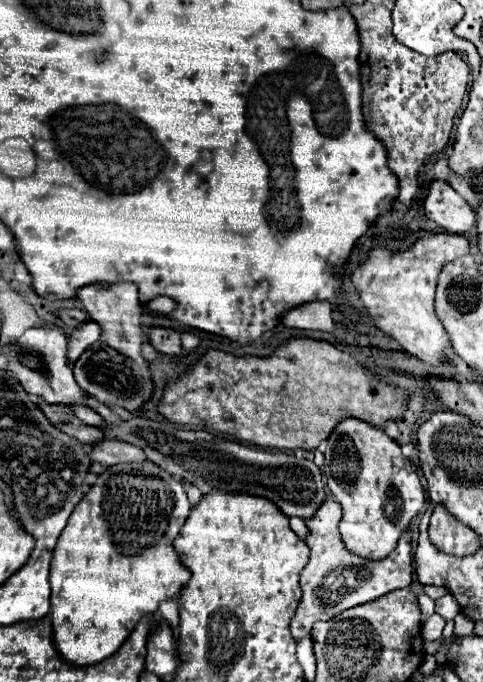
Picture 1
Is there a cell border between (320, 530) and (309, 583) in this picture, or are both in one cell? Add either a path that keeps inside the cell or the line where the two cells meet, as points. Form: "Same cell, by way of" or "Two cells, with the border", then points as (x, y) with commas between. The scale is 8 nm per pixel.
Same cell, by way of (330, 534), (325, 558)

